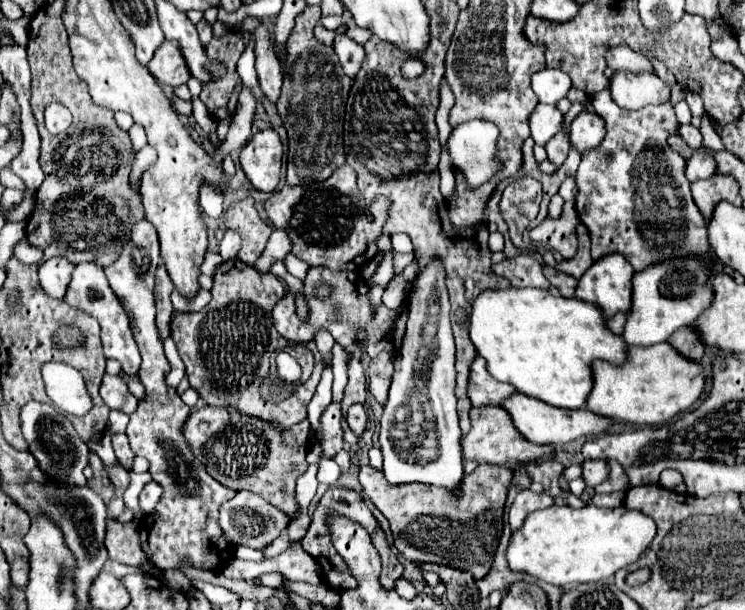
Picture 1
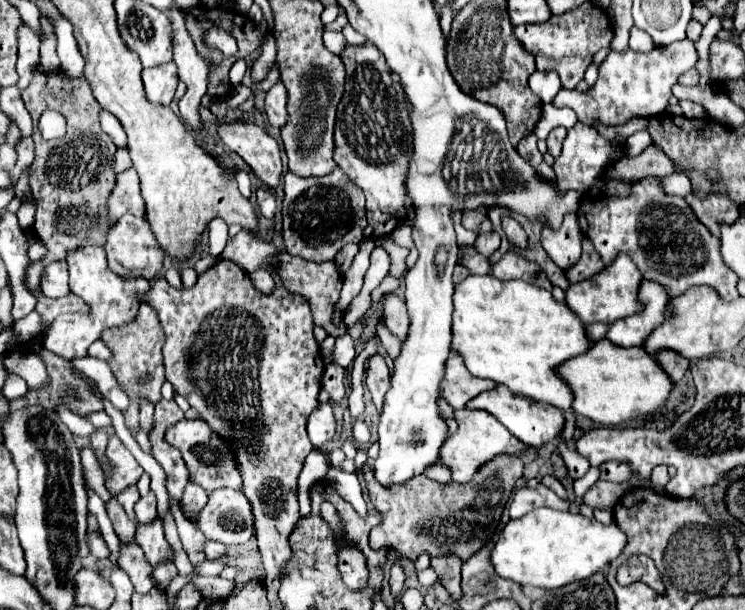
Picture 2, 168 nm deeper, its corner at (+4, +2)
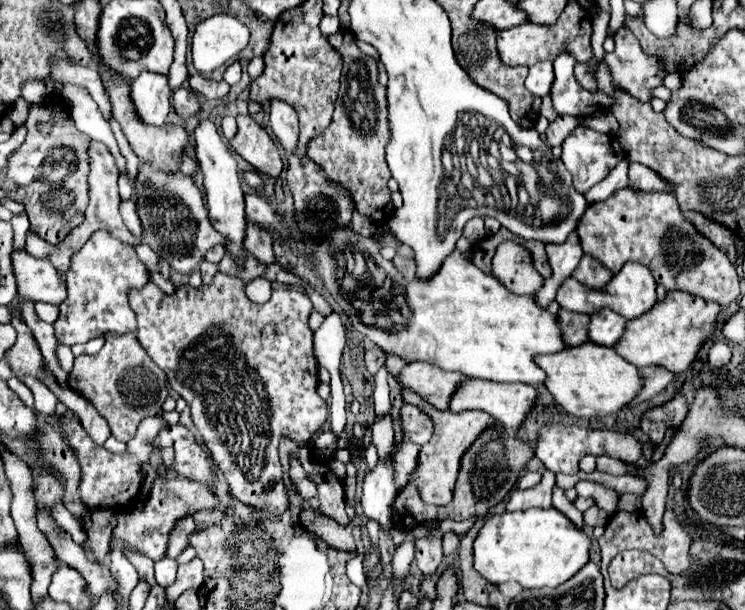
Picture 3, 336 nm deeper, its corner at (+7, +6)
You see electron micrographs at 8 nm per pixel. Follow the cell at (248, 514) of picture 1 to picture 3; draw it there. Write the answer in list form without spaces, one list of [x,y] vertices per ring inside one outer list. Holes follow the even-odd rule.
[[[157,476],[151,486],[151,500],[145,502],[143,510],[127,510],[119,514],[119,522],[113,528],[111,536],[111,550],[117,548],[135,548],[137,552],[147,554],[151,560],[161,560],[167,550],[169,532],[173,530],[175,522],[187,514],[197,510],[207,510],[217,506],[217,496],[201,482],[193,482],[187,478],[161,478]]]

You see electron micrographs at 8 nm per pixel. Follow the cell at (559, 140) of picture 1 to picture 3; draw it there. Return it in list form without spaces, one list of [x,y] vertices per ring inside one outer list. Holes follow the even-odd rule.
[[[559,116],[555,122],[549,124],[547,128],[547,144],[549,146],[561,146],[563,140],[579,126],[579,118],[575,116]]]

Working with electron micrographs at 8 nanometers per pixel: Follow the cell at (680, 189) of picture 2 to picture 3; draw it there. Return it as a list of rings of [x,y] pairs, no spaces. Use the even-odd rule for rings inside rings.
[[[635,162],[629,164],[629,180],[633,186],[641,188],[643,192],[669,192],[663,178],[659,178],[655,172]]]

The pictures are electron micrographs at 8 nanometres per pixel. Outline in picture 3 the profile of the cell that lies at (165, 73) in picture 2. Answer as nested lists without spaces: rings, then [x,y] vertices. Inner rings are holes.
[[[143,72],[133,84],[131,84],[131,102],[135,108],[135,114],[143,124],[149,126],[163,126],[165,118],[171,110],[171,90],[167,86],[167,78]]]

